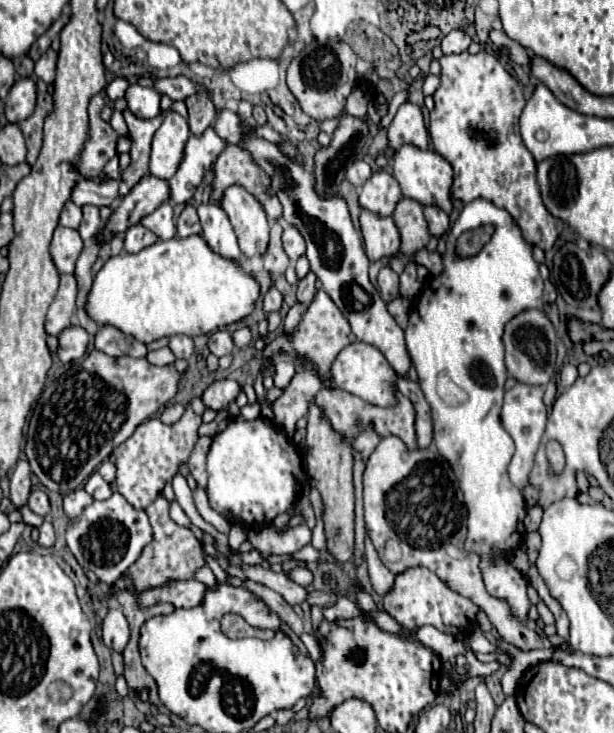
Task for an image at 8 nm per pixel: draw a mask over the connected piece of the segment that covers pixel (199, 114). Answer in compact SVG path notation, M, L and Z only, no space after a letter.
M197 92L197 94L189 96L185 100L185 104L187 104L187 110L189 110L189 116L187 116L189 130L195 136L201 136L205 132L205 128L209 128L211 122L215 120L217 110L215 110L211 98L205 92Z

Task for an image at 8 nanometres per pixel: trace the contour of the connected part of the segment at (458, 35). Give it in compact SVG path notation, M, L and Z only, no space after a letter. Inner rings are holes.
M451 30L443 40L441 40L441 50L443 54L461 54L469 48L471 38L463 30Z

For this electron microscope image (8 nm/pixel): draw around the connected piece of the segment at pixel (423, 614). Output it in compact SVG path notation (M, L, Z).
M409 568L407 572L399 574L395 578L393 590L383 598L383 610L391 612L391 616L395 616L395 620L399 620L399 624L403 624L405 628L419 628L431 624L441 632L453 632L457 638L463 638L467 634L467 628L475 626L475 616L479 612L479 608L471 600L457 592L451 592L427 568Z

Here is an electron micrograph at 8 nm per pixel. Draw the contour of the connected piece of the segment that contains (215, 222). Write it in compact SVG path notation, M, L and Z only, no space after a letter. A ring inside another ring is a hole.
M207 202L207 204L197 206L197 212L203 226L203 238L209 244L209 248L221 254L223 258L239 260L241 250L237 246L237 236L223 208L213 202Z

